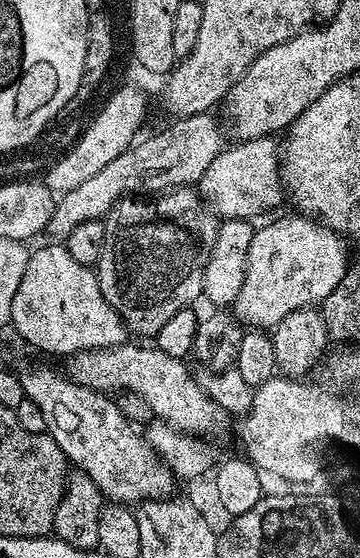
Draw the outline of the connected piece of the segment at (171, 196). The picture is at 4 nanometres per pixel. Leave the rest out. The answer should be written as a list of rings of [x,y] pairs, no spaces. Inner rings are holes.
[[[192,186],[175,187],[152,197],[126,197],[118,201],[105,216],[105,240],[103,253],[95,264],[99,289],[119,313],[126,328],[137,335],[156,337],[163,325],[184,307],[192,308],[196,299],[202,298],[203,269],[211,257],[215,245],[219,220],[201,200]]]

